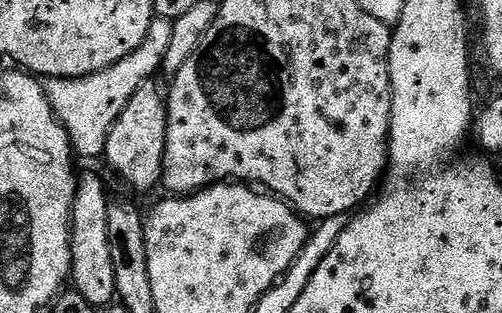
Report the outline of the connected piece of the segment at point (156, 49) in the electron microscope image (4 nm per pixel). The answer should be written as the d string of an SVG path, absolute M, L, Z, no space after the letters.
M154 17L147 36L143 36L143 42L133 52L123 56L123 60L82 78L44 79L45 96L51 104L53 115L67 132L69 143L72 144L74 155L78 159L104 159L107 136L115 120L119 120L131 96L135 96L135 92L139 92L139 88L150 81L154 77L153 73L162 67L167 47L171 44L172 27L172 18Z

